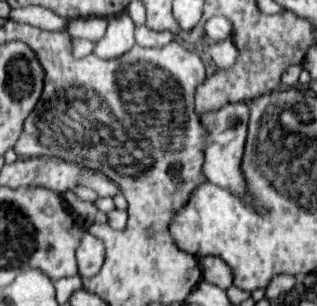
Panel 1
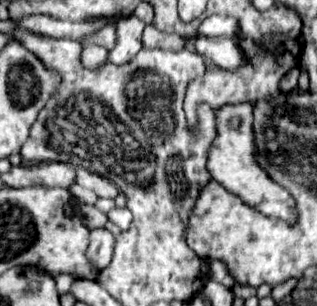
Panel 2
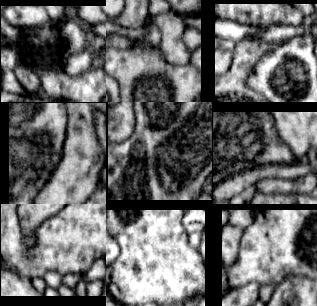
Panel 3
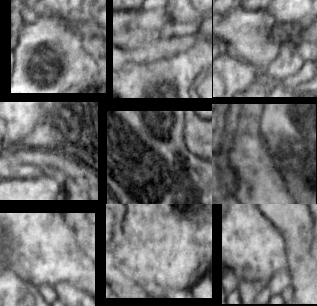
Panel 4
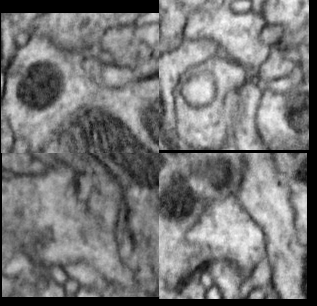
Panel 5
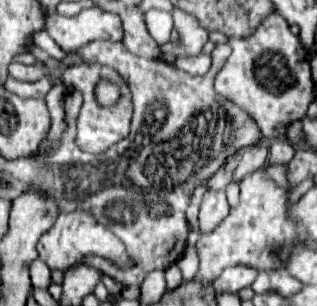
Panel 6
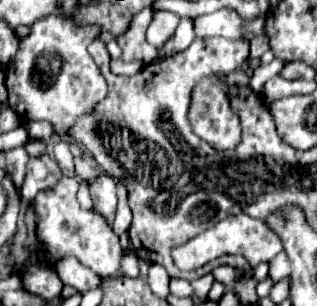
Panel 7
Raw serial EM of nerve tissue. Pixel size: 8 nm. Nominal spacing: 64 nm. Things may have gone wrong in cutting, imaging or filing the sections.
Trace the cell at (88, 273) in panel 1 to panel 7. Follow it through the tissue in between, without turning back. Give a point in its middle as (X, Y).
(104, 196)

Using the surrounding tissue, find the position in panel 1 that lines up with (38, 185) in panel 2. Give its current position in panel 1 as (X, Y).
(33, 184)

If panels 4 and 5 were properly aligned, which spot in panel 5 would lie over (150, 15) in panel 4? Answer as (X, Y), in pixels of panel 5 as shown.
(143, 31)

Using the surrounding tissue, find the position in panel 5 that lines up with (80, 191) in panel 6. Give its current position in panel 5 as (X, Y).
(225, 183)

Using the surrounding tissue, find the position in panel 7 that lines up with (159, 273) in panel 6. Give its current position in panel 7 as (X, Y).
(157, 273)

